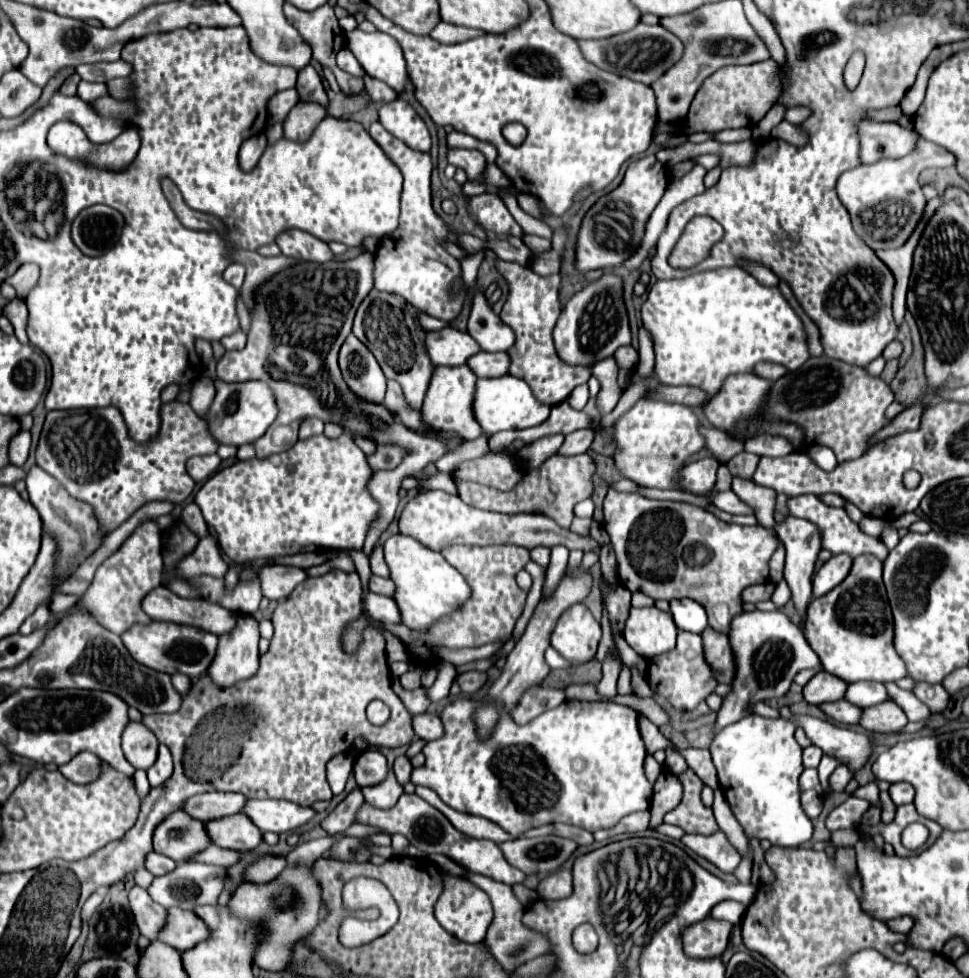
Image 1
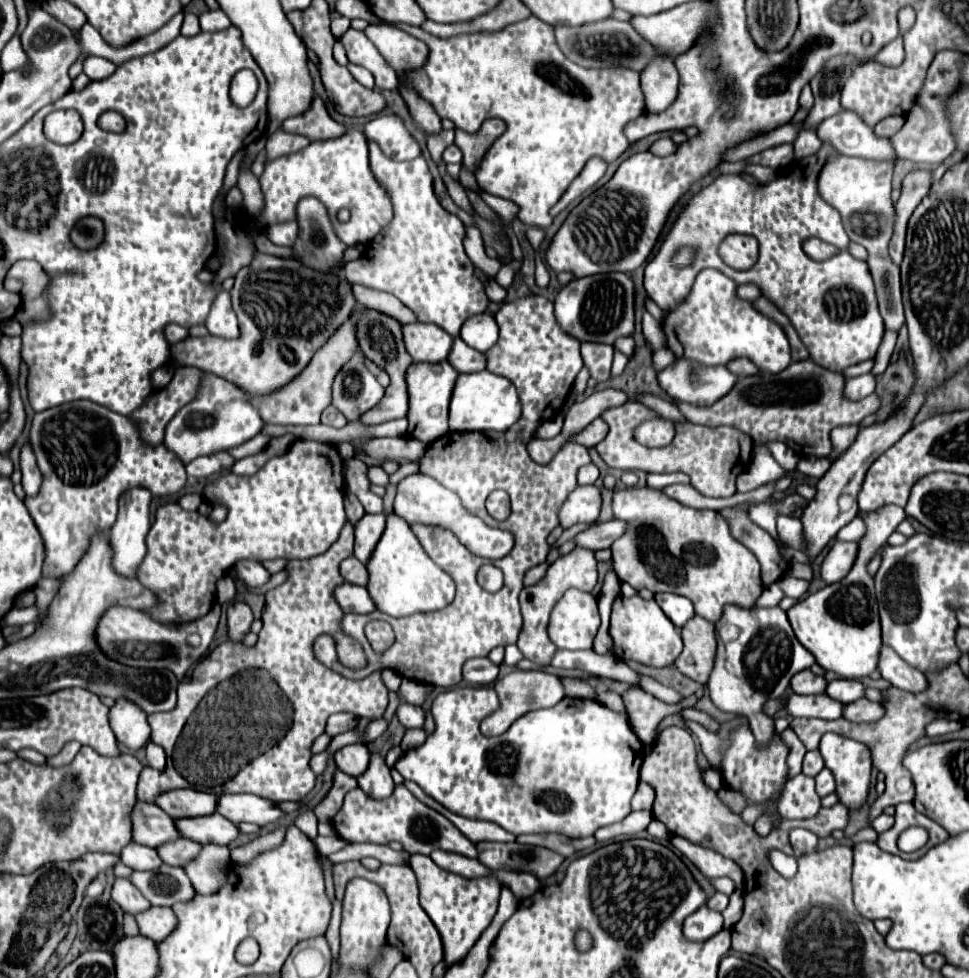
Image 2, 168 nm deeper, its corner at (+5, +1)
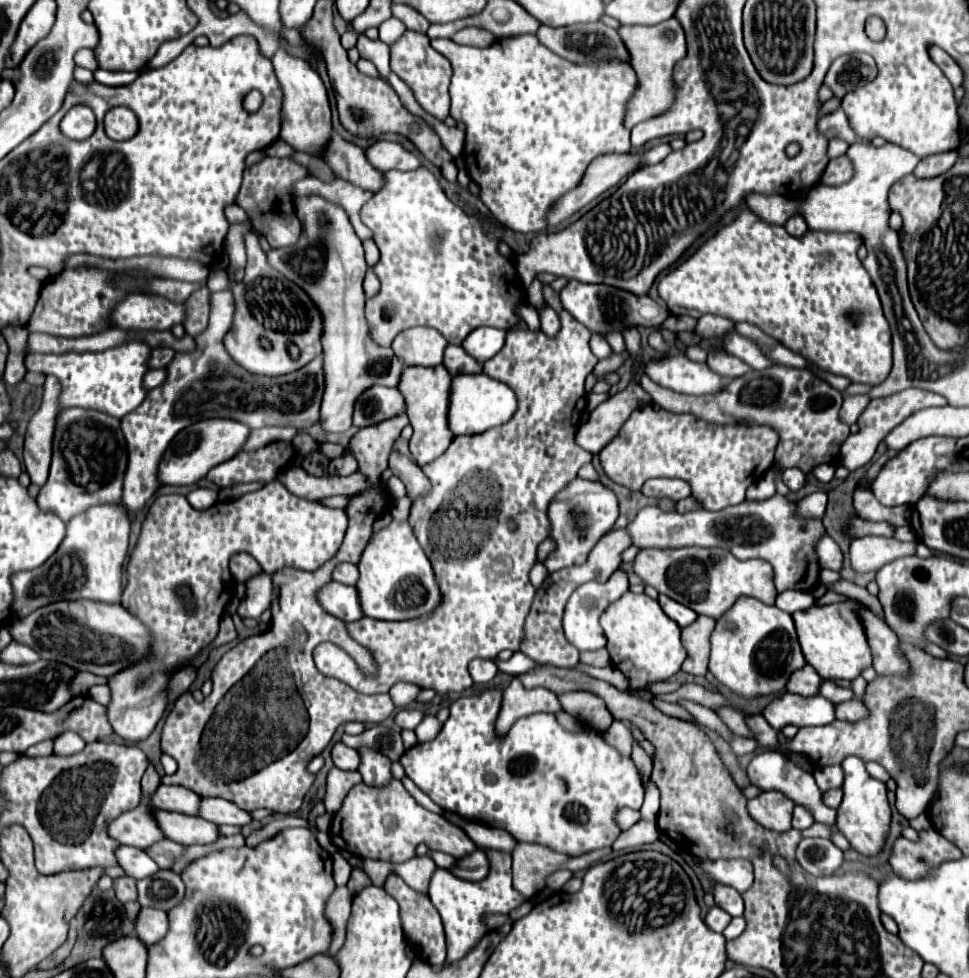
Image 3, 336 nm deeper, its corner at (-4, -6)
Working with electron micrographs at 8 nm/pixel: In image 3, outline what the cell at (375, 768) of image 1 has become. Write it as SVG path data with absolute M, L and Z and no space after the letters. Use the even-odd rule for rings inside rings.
M336 743L332 747L332 761L338 769L344 771L356 771L360 767L360 753L356 749L346 747L344 743Z

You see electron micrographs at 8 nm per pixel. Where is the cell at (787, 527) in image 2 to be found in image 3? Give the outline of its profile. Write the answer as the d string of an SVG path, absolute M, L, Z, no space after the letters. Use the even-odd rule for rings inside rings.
M822 535L822 537L816 541L816 555L818 555L818 561L820 561L822 567L840 571L844 557L842 557L840 547L838 547L828 535Z

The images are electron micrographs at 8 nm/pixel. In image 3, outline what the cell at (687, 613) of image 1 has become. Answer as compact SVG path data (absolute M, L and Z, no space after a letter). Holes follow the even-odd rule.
M664 595L658 597L658 603L660 603L660 607L666 611L666 615L668 615L672 621L676 621L680 627L688 627L688 625L692 625L692 623L698 619L698 615L696 615L692 609L688 609L688 607L684 607L684 605L680 605L680 603L664 597Z

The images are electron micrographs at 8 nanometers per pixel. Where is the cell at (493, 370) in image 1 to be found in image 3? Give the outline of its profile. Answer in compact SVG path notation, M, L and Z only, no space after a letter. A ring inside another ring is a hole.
M448 345L446 347L444 365L448 367L448 371L452 371L452 375L460 375L460 373L480 373L482 371L482 363L476 361L474 357L466 355L466 351L462 347L456 347L456 345Z

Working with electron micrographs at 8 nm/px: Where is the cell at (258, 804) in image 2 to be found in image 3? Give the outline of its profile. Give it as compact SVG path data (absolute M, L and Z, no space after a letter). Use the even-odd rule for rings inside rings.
M204 799L200 807L200 817L218 825L248 825L252 821L250 813L236 807L236 803L226 799Z

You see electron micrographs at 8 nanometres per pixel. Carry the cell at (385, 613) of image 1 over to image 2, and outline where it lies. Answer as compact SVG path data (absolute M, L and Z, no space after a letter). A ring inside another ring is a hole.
M339 584L333 590L333 596L337 600L337 604L343 608L343 612L355 612L355 614L367 614L373 612L373 600L367 594L367 588L363 586L355 586L355 584Z

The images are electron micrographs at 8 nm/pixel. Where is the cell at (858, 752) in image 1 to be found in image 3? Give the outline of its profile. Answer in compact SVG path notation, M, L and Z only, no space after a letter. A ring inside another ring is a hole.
M848 755L840 765L844 771L844 799L838 807L836 825L856 851L864 855L874 855L882 849L890 827L890 805L886 799L886 785L870 777L870 773L866 771L866 763L856 755Z

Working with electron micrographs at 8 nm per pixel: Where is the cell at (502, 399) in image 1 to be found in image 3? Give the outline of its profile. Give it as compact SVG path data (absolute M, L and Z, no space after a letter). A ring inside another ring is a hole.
M486 373L476 375L456 375L452 379L452 393L450 393L450 409L448 409L448 427L454 435L476 435L484 433L490 427L498 427L508 423L512 419L512 413L516 413L518 399L514 391L504 385L502 381L496 381L488 377Z

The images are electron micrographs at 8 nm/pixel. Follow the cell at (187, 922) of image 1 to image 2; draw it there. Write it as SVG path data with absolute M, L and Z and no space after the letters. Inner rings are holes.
M151 906L137 914L139 934L151 938L153 942L161 942L175 930L175 914L165 906Z

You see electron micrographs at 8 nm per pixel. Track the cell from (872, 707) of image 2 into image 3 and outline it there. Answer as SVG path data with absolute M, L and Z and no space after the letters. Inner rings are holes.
M850 699L846 703L836 705L836 719L856 723L856 721L862 721L866 717L868 717L868 707L864 707L864 703L858 699Z

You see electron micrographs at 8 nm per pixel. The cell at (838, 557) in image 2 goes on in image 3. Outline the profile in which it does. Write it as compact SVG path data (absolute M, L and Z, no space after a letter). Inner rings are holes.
M876 535L858 537L850 543L848 551L850 567L856 573L878 571L892 559L914 555L914 547L916 543L900 543L894 537L876 537Z

